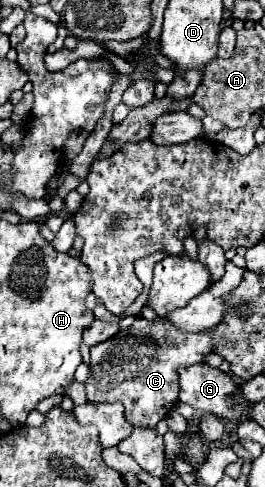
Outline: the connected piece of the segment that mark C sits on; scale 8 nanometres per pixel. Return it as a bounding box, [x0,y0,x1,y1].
[85,317,215,427]

